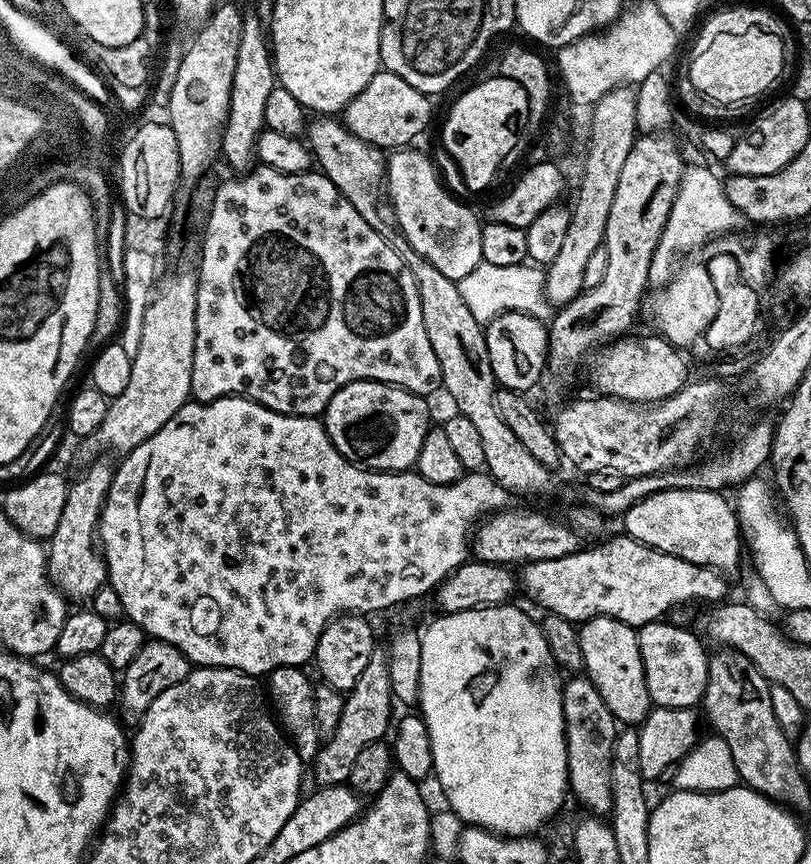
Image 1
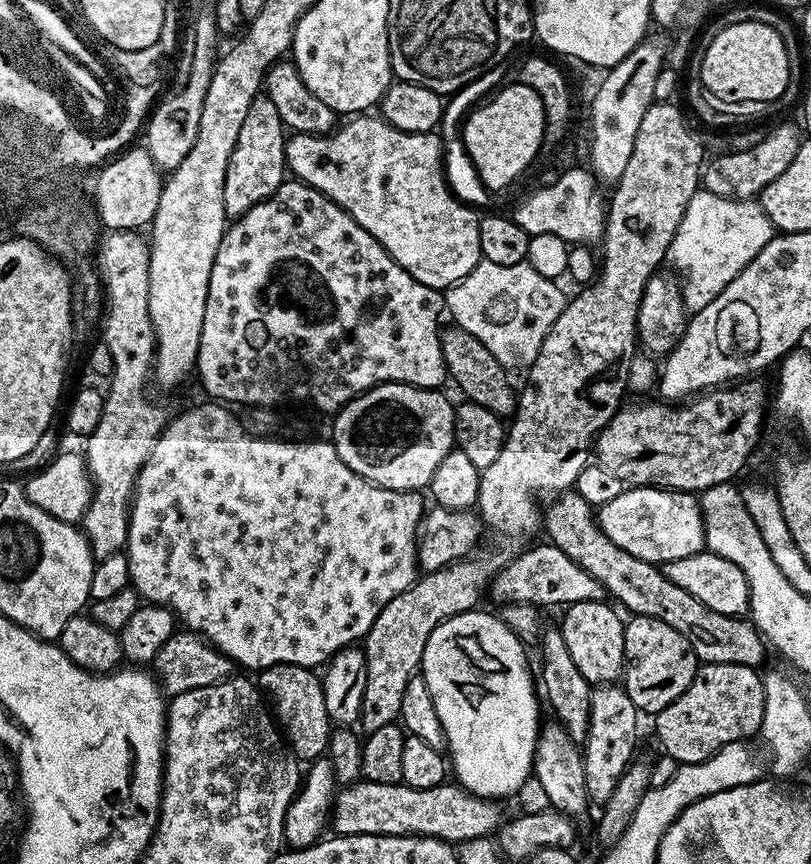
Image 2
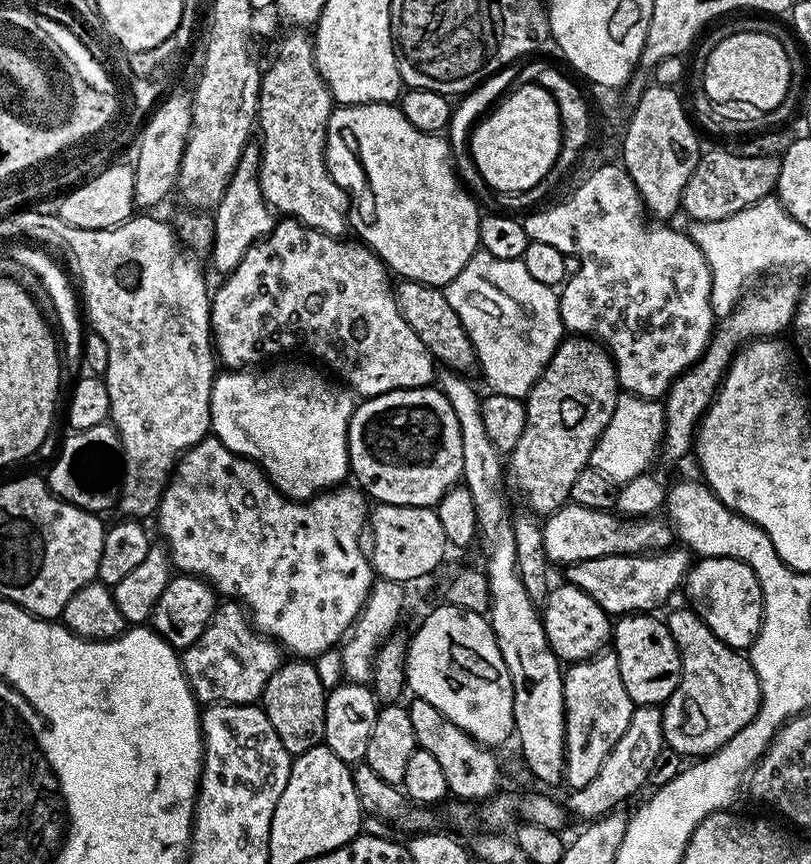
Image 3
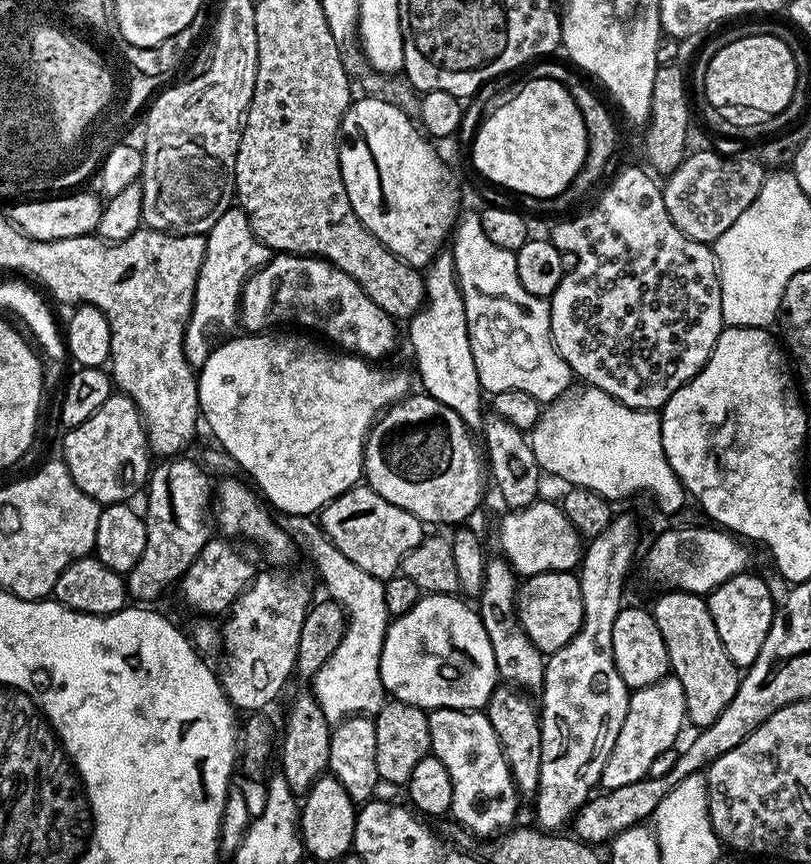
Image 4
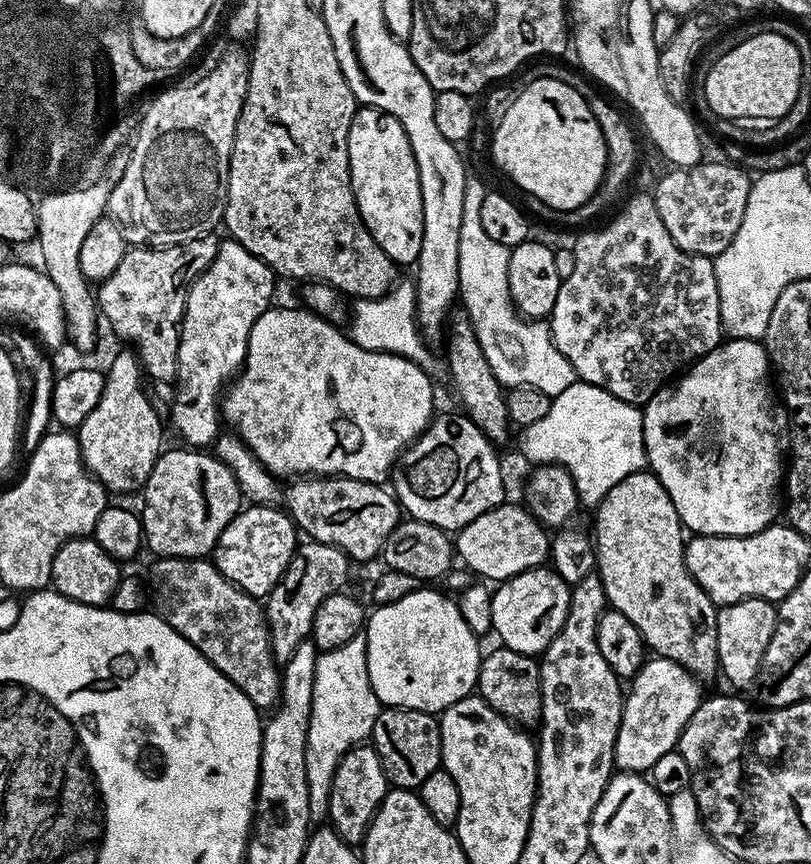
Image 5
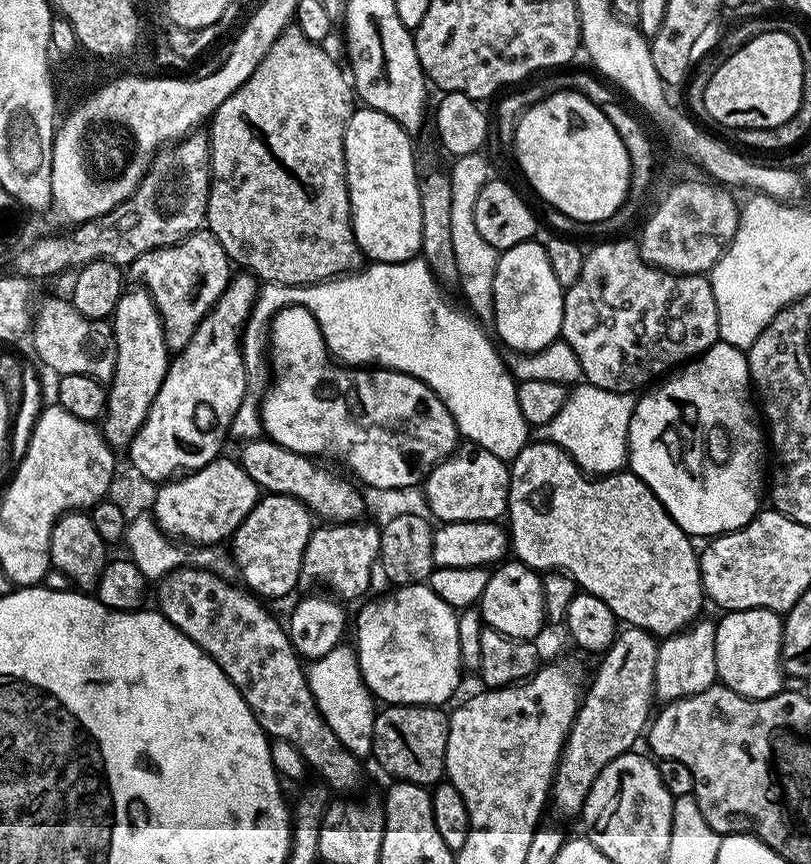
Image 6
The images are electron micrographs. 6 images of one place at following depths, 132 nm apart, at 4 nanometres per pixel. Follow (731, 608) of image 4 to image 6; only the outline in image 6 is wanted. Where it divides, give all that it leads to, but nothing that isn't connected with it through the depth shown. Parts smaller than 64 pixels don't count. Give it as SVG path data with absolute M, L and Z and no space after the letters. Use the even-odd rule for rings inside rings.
M751 608L737 612L725 611L721 616L724 617L715 621L714 638L714 658L719 683L751 700L770 698L781 692L786 683L780 658L784 633L781 613L765 608Z

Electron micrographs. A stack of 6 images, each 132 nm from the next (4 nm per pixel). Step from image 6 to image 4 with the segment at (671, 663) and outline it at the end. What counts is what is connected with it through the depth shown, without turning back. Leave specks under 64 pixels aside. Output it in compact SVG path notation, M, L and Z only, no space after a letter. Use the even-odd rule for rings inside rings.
M669 674L650 686L635 689L628 698L626 722L622 722L622 730L618 730L618 738L614 742L614 750L610 750L610 758L606 758L606 766L602 766L599 787L604 790L618 790L618 786L630 786L630 782L645 779L654 758L664 750L674 747L683 728L686 728L686 702L682 694L682 682L678 682L676 676Z

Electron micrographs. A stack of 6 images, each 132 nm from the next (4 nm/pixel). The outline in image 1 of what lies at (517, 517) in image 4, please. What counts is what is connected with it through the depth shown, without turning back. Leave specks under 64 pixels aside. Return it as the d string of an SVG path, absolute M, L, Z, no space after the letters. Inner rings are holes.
M667 488L664 492L650 494L650 498L642 498L642 502L630 506L630 510L622 517L623 531L638 542L657 548L659 552L681 556L686 558L686 562L710 566L725 574L731 573L731 568L740 564L742 537L735 507L729 501L727 504L722 497L720 492L707 492L705 488Z

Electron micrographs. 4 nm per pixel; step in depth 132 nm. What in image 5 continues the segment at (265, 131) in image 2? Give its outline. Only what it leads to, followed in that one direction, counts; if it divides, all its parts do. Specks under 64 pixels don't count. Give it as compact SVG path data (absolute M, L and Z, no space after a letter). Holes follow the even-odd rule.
M224 238L216 245L216 253L210 262L210 266L206 266L204 273L195 280L188 288L188 297L186 298L186 306L184 307L184 317L180 323L180 341L178 342L178 358L176 359L176 379L174 387L176 387L176 397L172 400L172 428L181 436L185 445L191 446L196 450L204 450L209 446L215 445L222 431L222 393L225 391L226 385L239 373L244 367L244 359L248 353L248 343L250 342L250 330L254 326L254 322L258 322L258 318L262 313L273 307L274 300L272 295L276 292L276 283L278 277L270 266L266 266L266 262L262 262L262 258L254 258L254 254L250 254L250 250L246 250L246 246L242 246L231 238Z

